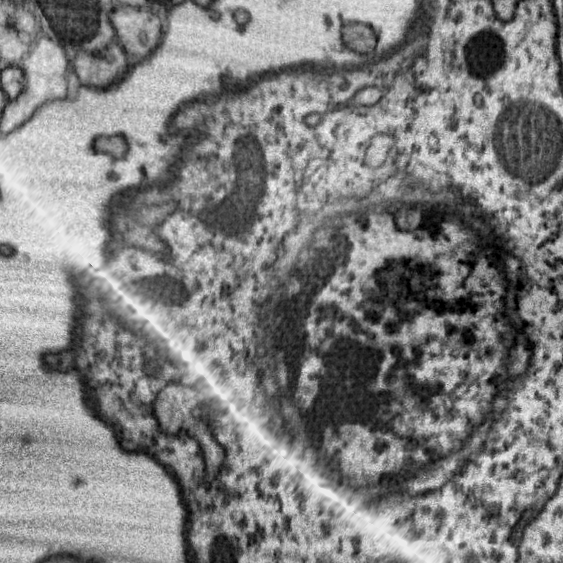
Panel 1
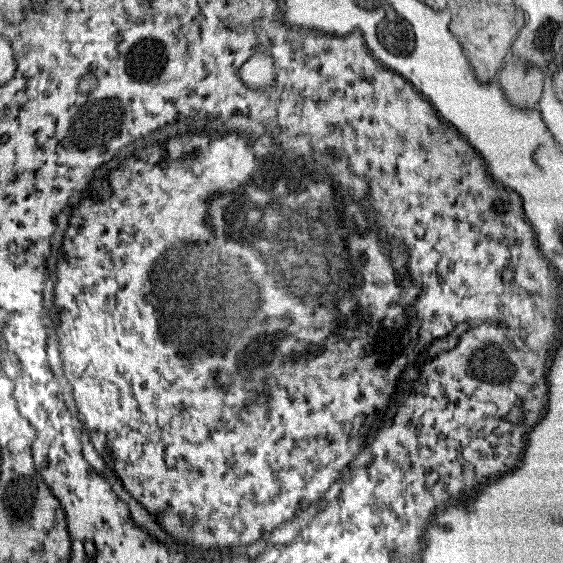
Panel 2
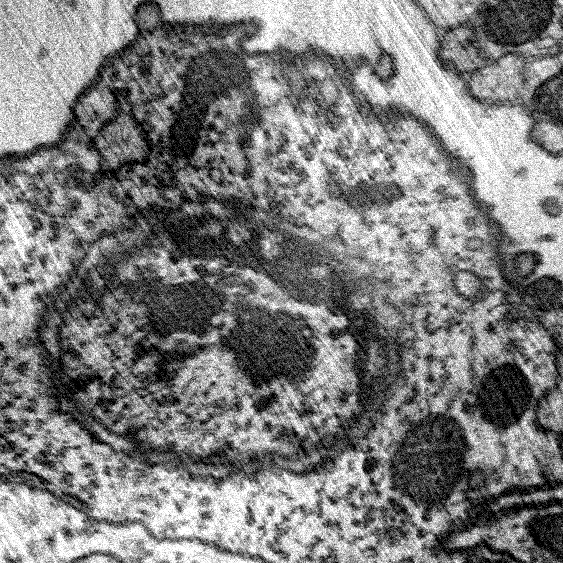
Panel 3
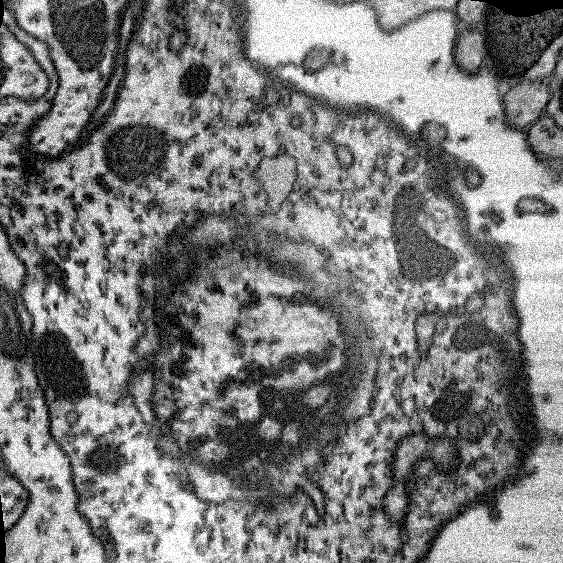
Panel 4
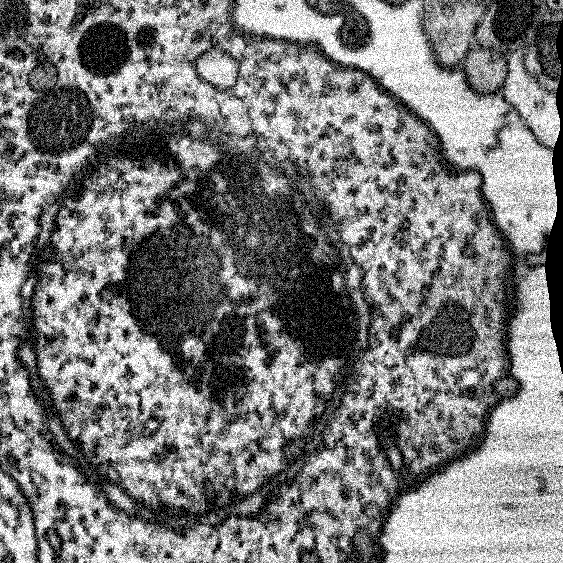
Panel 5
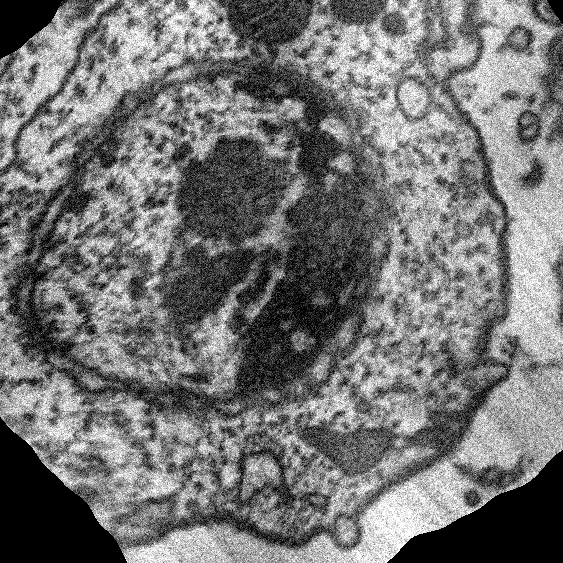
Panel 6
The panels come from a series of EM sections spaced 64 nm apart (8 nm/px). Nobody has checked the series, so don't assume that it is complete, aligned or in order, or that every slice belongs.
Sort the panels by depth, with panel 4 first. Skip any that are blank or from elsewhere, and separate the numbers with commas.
4, 1, 3, 6, 5, 2

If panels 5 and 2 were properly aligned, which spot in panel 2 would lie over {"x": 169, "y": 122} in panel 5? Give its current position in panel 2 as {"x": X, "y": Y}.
{"x": 204, "y": 134}

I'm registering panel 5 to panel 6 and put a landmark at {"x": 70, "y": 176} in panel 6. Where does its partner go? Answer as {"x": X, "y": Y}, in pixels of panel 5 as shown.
{"x": 46, "y": 386}

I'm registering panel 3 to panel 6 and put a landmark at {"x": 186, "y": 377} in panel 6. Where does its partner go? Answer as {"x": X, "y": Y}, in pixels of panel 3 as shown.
{"x": 119, "y": 253}

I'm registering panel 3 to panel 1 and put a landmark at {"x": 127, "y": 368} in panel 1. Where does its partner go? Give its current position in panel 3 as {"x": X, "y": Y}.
{"x": 154, "y": 91}

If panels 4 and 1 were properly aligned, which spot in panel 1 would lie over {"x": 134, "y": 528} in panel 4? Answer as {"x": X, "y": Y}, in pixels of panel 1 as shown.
{"x": 499, "y": 511}

